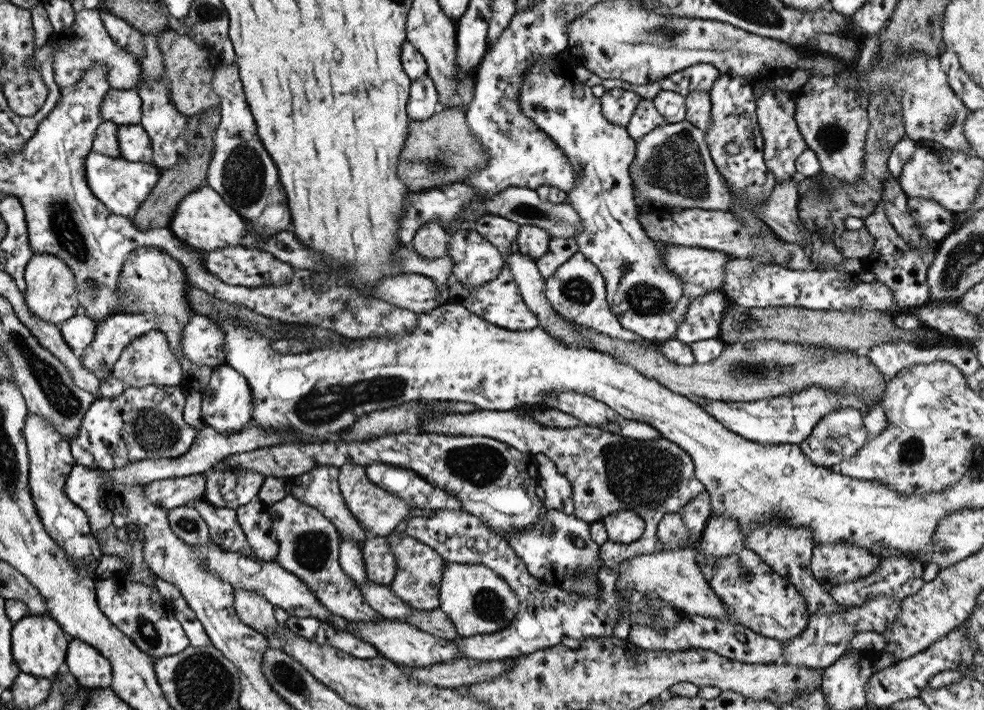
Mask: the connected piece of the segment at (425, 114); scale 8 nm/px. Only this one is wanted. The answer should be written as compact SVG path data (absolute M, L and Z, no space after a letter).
M426 74L411 82L407 115L411 120L426 120L441 109L434 81Z

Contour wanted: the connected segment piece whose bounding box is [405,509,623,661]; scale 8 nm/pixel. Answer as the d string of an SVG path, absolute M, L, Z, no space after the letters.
M434 509L429 516L412 517L405 533L436 550L448 563L481 564L492 568L518 595L520 606L508 628L490 634L455 638L461 657L479 661L518 658L563 643L566 638L606 638L613 634L623 616L621 598L615 590L617 569L603 568L602 588L595 597L585 597L577 592L545 585L528 573L527 566L508 541L469 512Z

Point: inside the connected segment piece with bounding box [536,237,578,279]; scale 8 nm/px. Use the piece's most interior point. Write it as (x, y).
(559, 250)

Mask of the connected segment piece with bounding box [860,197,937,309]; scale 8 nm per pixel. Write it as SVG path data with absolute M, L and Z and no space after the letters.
M884 200L878 201L874 212L864 220L865 228L874 237L874 248L872 252L860 259L862 263L861 271L875 274L875 281L885 284L894 298L898 307L920 308L930 303L930 290L927 285L927 270L935 257L937 245L921 246L913 248L908 244L889 223L886 216Z

